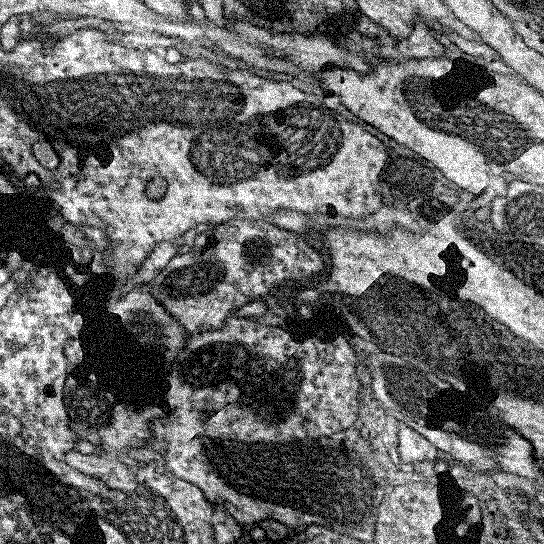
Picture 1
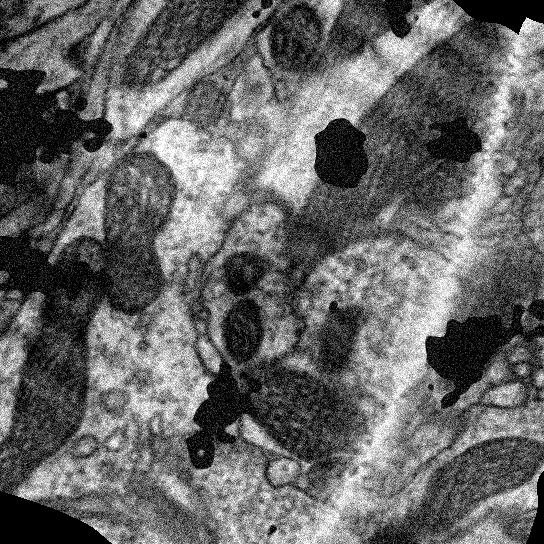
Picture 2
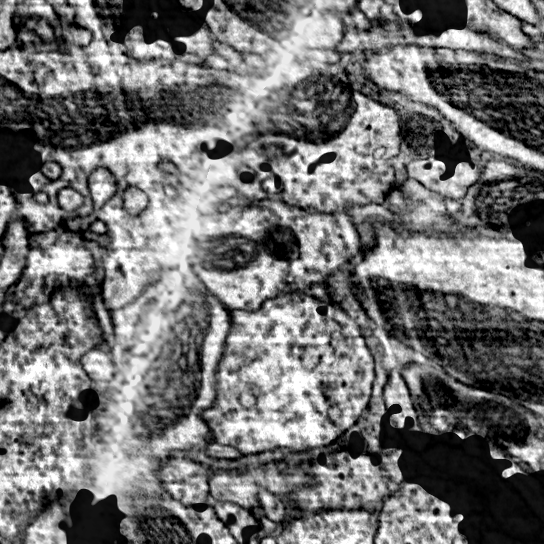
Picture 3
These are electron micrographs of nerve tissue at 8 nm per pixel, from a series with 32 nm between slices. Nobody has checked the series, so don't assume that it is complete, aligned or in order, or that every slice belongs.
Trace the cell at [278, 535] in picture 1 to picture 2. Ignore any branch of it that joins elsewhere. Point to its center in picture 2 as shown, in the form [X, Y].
[517, 354]

